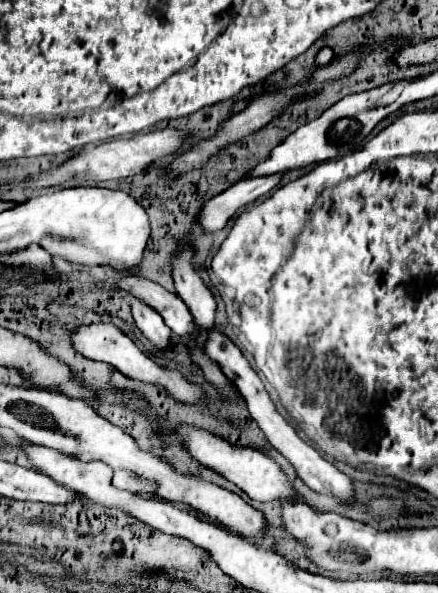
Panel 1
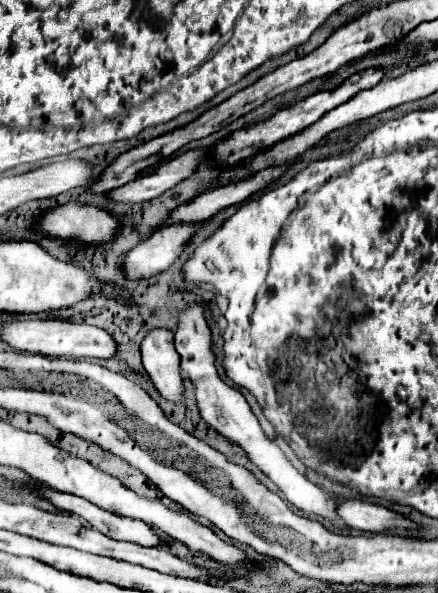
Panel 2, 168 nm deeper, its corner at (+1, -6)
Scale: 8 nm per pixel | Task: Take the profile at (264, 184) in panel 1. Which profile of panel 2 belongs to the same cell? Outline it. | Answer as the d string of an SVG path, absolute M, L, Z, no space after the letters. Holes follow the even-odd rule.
M175 224L153 232L145 244L137 244L123 256L121 272L125 280L143 280L167 270L183 252L189 236L199 224Z

